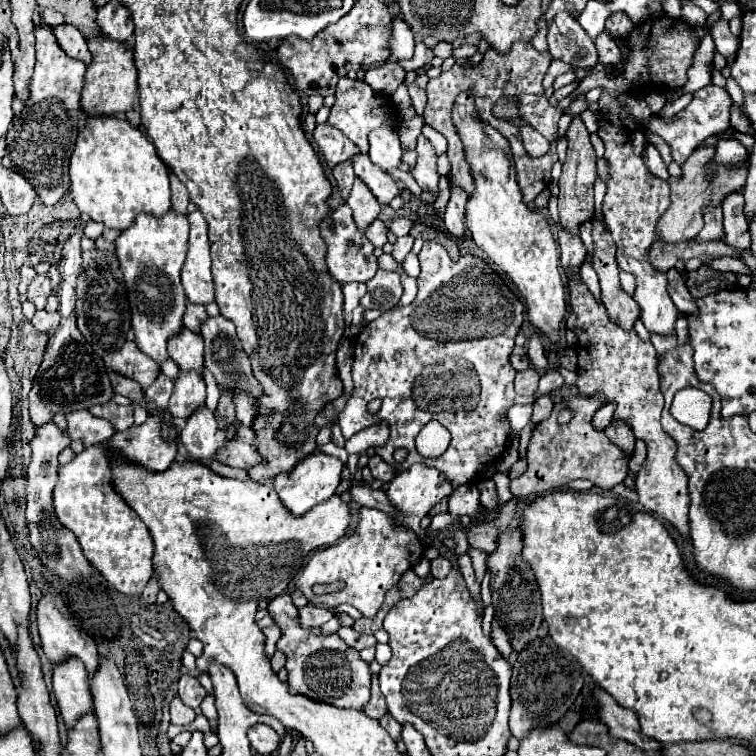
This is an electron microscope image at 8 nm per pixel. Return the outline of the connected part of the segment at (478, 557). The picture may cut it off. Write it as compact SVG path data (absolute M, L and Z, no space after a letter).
M468 549L470 557L472 557L472 565L474 565L474 571L476 571L476 581L482 583L482 577L486 573L486 553L480 551L480 549Z

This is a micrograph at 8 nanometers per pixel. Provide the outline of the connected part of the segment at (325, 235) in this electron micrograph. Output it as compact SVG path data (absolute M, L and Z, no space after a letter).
M338 205L336 209L332 209L328 213L328 217L322 219L322 227L320 227L322 239L328 247L326 251L326 265L330 275L338 281L338 283L350 283L350 281L368 281L370 277L374 277L374 273L378 271L378 259L374 257L374 245L366 239L366 235L362 235L352 219L352 213L348 209L348 205Z

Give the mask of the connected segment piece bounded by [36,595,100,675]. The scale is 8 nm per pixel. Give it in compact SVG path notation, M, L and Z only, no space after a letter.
M44 595L38 603L36 609L38 615L38 629L40 629L40 639L42 639L42 649L46 653L46 657L54 663L60 665L62 661L68 661L70 657L80 659L86 665L86 671L92 675L96 673L98 665L100 665L100 655L98 655L98 645L96 641L84 633L84 629L76 623L76 619L72 619L68 607L64 605L62 599L54 597L54 595Z

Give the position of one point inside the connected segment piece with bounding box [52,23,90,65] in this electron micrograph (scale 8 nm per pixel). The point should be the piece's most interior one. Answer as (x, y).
(70, 40)

